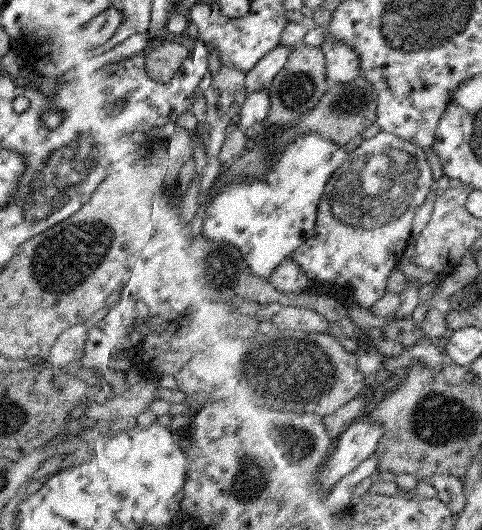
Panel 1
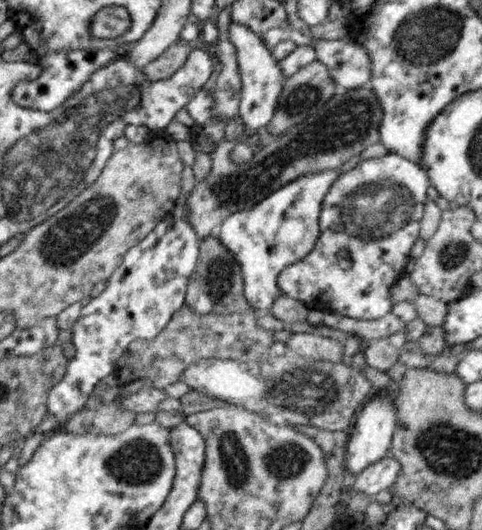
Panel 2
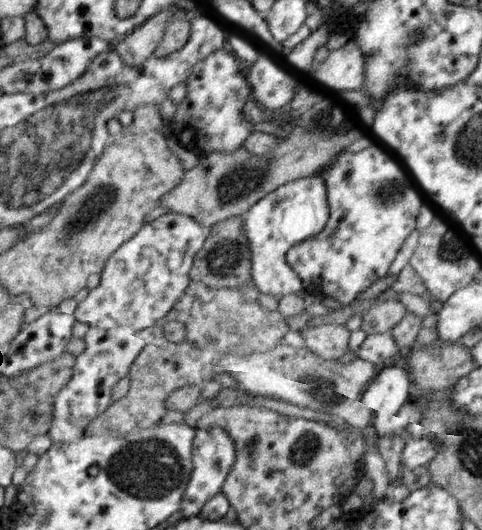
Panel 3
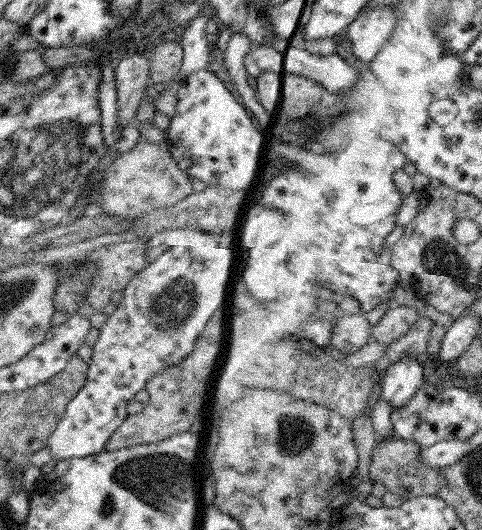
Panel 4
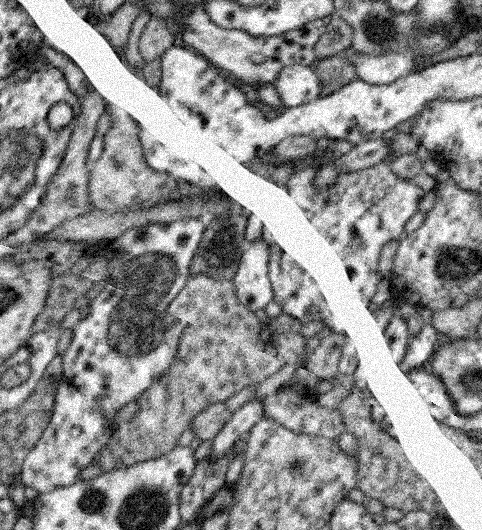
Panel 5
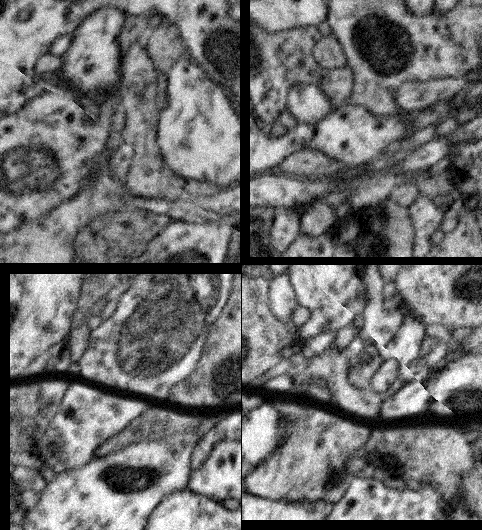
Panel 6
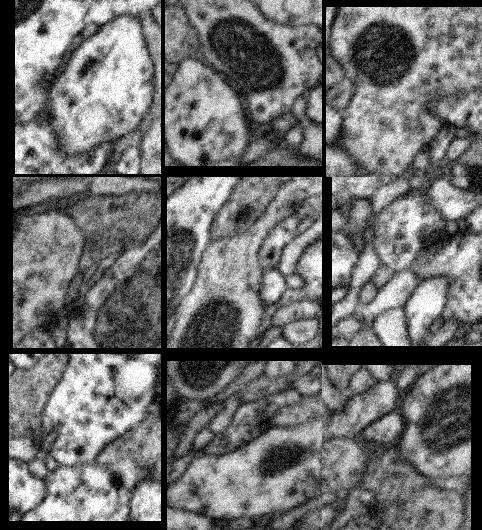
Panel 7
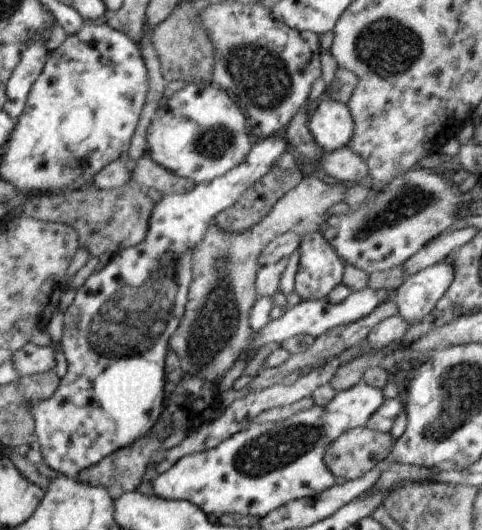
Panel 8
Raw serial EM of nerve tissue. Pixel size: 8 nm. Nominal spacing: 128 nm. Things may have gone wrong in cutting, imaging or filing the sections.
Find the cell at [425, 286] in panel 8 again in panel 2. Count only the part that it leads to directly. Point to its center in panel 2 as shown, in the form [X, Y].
[375, 426]

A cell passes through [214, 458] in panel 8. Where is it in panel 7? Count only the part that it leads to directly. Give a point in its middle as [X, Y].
[284, 468]

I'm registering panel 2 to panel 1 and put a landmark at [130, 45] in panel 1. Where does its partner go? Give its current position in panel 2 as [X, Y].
[132, 45]

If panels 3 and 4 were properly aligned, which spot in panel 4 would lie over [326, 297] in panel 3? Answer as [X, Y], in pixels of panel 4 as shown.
[331, 289]

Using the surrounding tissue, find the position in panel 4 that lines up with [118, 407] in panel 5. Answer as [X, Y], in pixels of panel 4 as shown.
[144, 394]

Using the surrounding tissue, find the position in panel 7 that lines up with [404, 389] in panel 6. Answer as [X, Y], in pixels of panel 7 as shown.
[384, 385]

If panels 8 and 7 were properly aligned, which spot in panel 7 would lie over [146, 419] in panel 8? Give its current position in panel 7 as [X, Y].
[148, 413]

